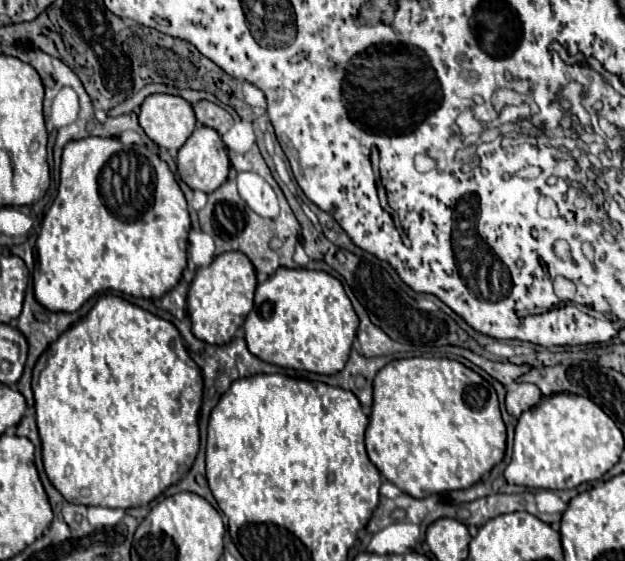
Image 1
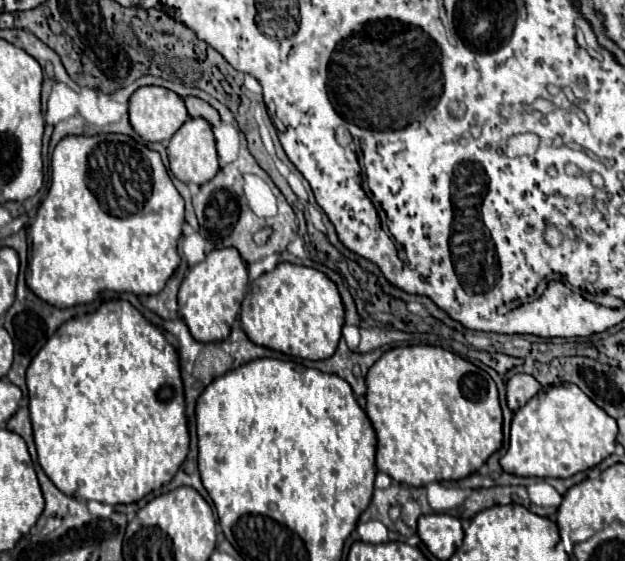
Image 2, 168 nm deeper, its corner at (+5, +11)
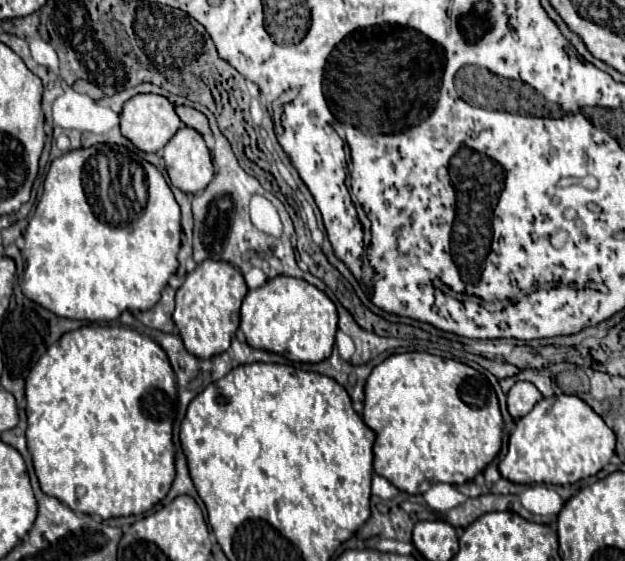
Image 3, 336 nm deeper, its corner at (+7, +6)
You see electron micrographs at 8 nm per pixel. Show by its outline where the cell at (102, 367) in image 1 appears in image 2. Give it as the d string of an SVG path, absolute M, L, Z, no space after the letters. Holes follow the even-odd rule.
M108 301L94 313L77 316L66 321L66 325L62 325L62 329L58 329L58 333L54 333L54 337L50 337L50 341L46 341L46 345L40 349L40 353L30 363L30 367L26 371L26 383L28 383L28 409L33 437L36 441L36 449L38 449L38 463L44 469L44 473L48 475L48 479L62 493L66 493L70 497L78 495L86 501L98 501L98 503L108 503L108 505L136 503L142 497L146 497L148 493L152 493L154 489L160 489L162 485L170 483L170 479L176 475L178 467L182 465L182 461L188 455L188 425L186 425L186 415L184 415L184 389L182 389L182 377L180 377L180 369L178 369L176 349L168 343L164 331L154 327L152 323L148 323L140 315L140 311L134 309L128 301Z

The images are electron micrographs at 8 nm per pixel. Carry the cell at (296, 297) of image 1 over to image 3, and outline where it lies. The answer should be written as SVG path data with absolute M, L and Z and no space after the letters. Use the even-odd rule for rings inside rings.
M276 276L262 288L248 290L240 308L240 328L252 348L282 354L292 362L316 364L332 354L338 312L334 302L306 280Z

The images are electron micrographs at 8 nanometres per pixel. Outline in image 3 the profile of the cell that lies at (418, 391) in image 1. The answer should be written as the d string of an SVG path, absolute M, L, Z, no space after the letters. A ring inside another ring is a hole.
M426 352L392 354L366 380L364 422L376 432L373 470L398 490L424 494L438 482L466 484L500 452L502 414L490 382L478 370Z

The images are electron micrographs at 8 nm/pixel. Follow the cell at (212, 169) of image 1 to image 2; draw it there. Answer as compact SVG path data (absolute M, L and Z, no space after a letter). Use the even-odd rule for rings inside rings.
M188 119L170 139L168 145L168 159L172 155L172 175L176 179L180 179L182 183L196 183L196 185L204 185L208 183L220 169L218 165L218 155L216 155L216 145L214 145L214 135L212 135L212 127L208 125L208 121L202 119Z

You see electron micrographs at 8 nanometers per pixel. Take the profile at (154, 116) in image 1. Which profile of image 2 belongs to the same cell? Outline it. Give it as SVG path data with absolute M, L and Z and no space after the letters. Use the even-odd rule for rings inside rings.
M140 87L130 97L130 125L144 141L168 141L188 119L180 95L164 87Z

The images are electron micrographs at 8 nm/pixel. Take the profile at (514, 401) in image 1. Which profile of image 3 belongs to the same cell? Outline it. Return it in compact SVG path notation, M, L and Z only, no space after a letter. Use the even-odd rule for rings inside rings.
M516 382L508 392L508 412L514 420L528 414L542 398L540 390L532 382Z

